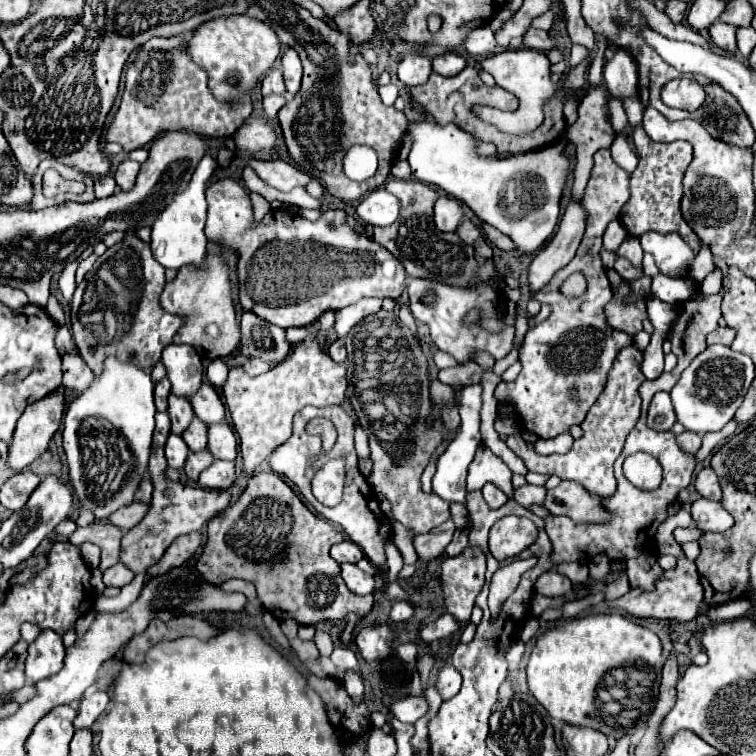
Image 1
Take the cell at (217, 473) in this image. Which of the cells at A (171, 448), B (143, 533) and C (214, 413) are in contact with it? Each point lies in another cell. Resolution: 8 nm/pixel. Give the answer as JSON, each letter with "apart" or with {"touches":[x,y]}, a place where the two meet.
{"A":"apart","B":{"touches":[212,488]},"C":"apart"}

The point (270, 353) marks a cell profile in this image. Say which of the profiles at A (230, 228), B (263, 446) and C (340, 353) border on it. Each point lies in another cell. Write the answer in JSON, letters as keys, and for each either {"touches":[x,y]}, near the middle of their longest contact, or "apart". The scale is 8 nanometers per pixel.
{"A":{"touches":[263,319]},"B":{"touches":[285,357]},"C":"apart"}

